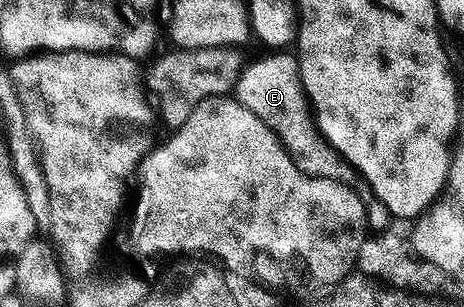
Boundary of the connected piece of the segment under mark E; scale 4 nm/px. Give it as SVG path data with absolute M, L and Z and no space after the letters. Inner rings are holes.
M271 51L266 55L268 57L263 57L260 61L248 60L244 64L233 90L235 100L249 107L249 111L253 111L253 115L257 115L257 119L261 119L261 123L265 123L265 127L269 127L269 131L277 135L277 139L302 173L351 186L367 207L368 226L375 231L387 231L393 224L393 218L385 203L377 199L375 192L359 176L358 171L319 134L319 126L315 123L315 115L301 83L298 56L291 51Z

